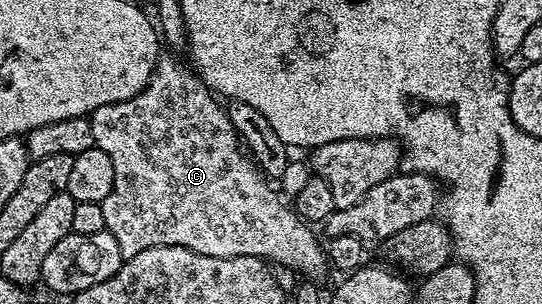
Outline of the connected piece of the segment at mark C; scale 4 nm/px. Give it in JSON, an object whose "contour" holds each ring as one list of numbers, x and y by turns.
{"contour":[[158,55,157,65,153,68,151,78,147,86,139,94,127,98,123,102,115,102,107,106,99,106,88,117,91,122,91,134,93,143,107,158,111,158,111,166,115,166,115,186,111,186,111,194,101,201,103,206,103,218,105,219,105,231,109,232,119,242,119,250,122,257,128,258,139,254,148,248,155,246,179,246,199,254,207,254,215,258,231,258,232,256,260,256,266,262,274,265,289,268,297,273,298,277,309,282,321,282,325,276,325,271,330,271,331,265,327,255,327,248,324,243,317,241,317,236,312,227,306,224,292,207,289,208,284,199,275,191,271,185,265,181,265,176,260,167,252,159,245,157,245,152,241,149,242,137,236,128,229,121,229,113,223,107,222,101,205,85,204,80,197,75,192,67,187,66,181,60,176,60,173,56]]}

